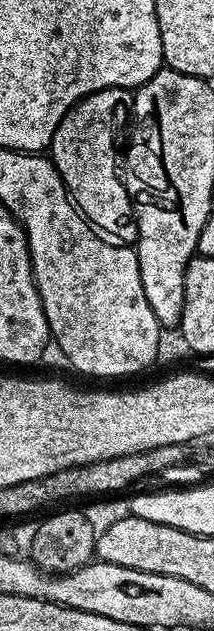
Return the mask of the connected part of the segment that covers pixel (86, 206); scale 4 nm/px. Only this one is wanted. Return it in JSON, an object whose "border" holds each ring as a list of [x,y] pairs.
{"border":[[[101,89],[89,93],[66,112],[60,127],[56,127],[48,150],[48,156],[62,176],[62,182],[70,192],[70,200],[78,206],[78,212],[95,230],[128,246],[137,242],[138,218],[130,202],[126,182],[120,176],[118,132],[125,125],[127,128],[133,107],[134,93],[128,89]]]}

